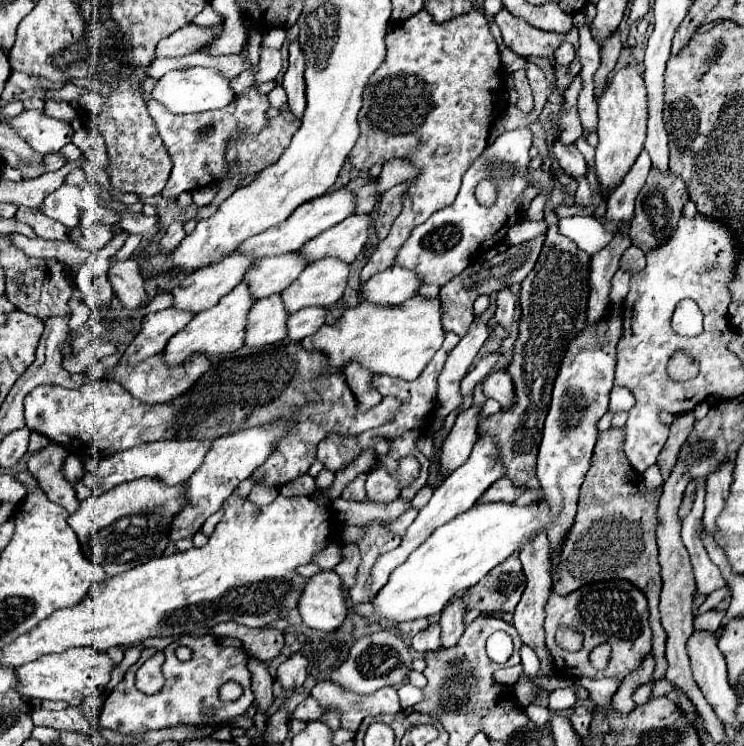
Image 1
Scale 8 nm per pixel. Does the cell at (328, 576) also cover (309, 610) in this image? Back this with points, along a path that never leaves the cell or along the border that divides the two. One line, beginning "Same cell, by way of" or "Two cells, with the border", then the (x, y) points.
Same cell, by way of (308, 595)

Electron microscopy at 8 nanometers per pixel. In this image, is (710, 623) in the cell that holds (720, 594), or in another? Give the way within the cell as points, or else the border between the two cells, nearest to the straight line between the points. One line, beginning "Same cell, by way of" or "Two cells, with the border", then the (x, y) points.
Two cells, with the border (695, 617), (698, 617), (698, 615), (702, 615), (702, 613), (707, 613), (708, 611), (715, 610)

